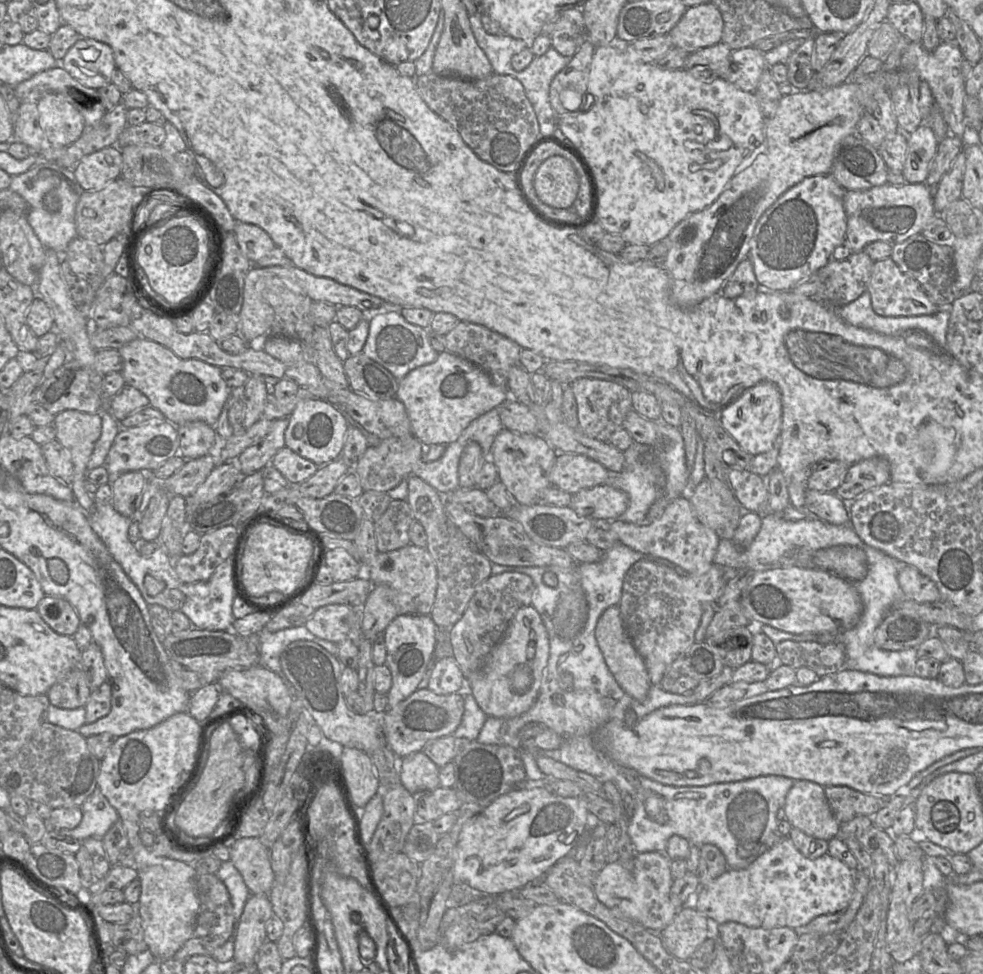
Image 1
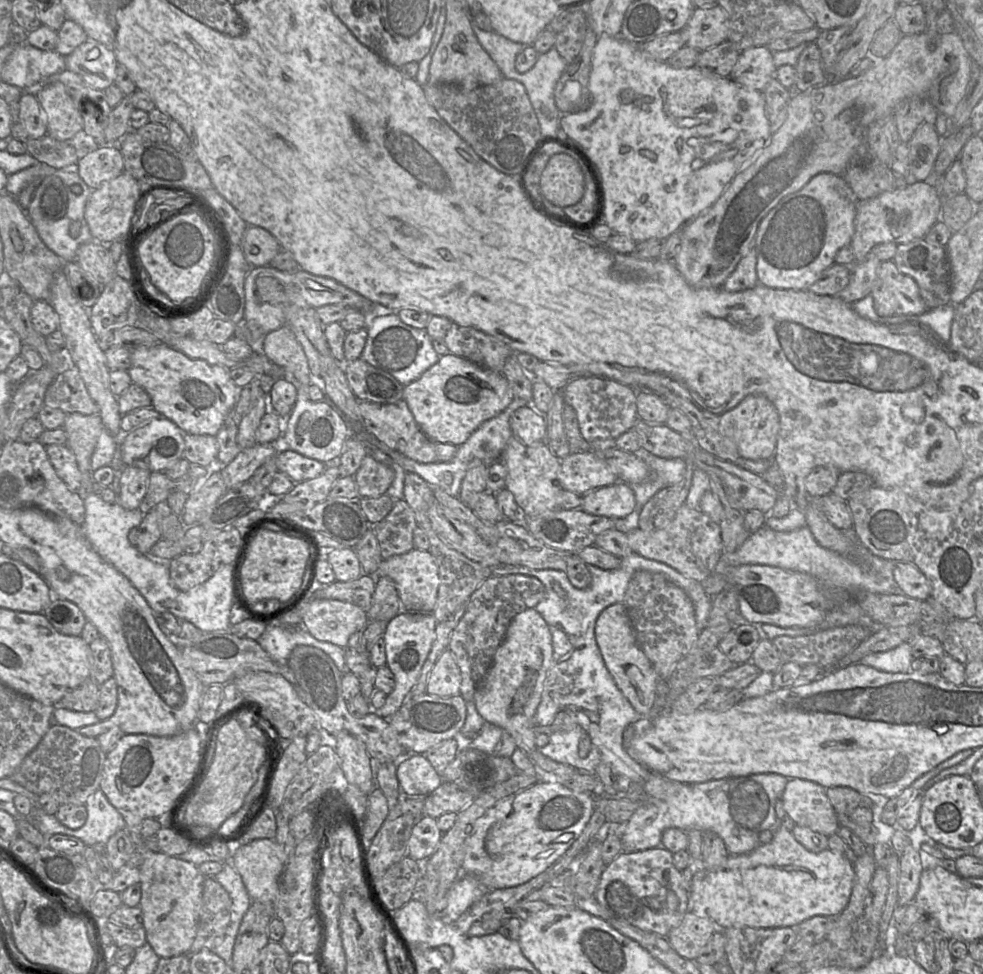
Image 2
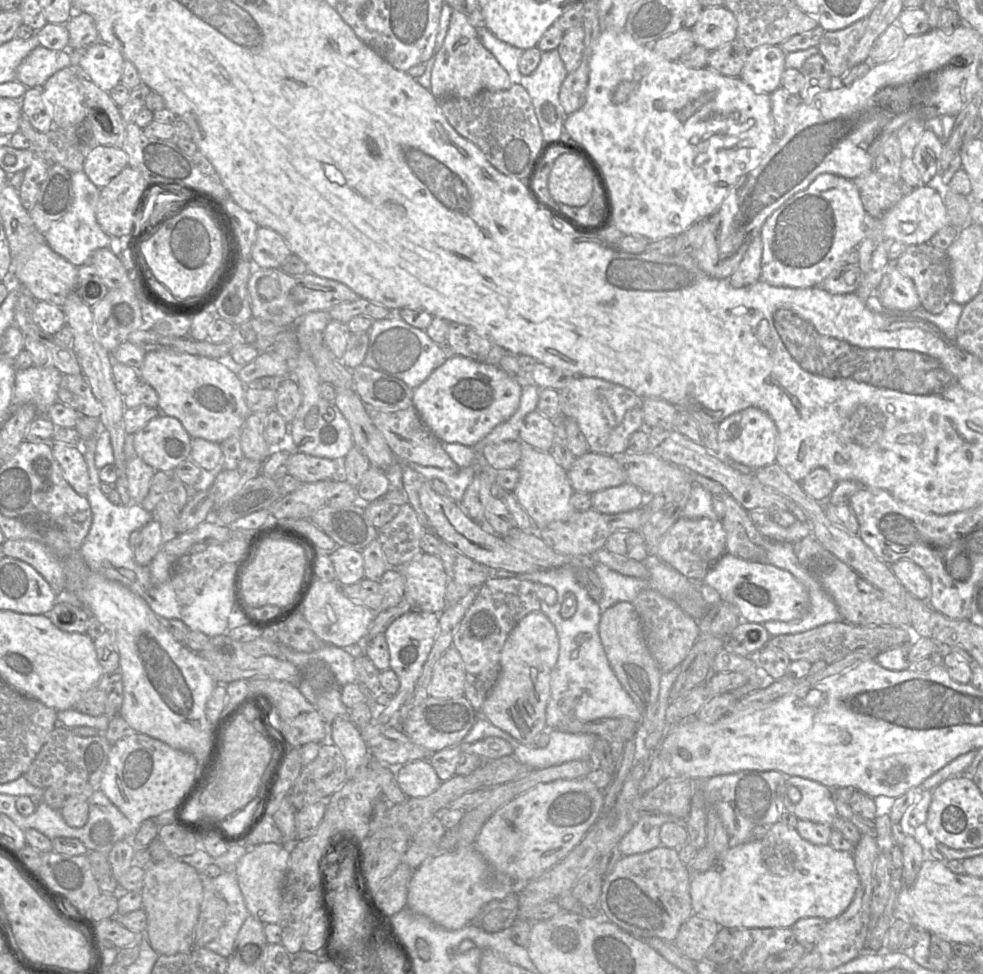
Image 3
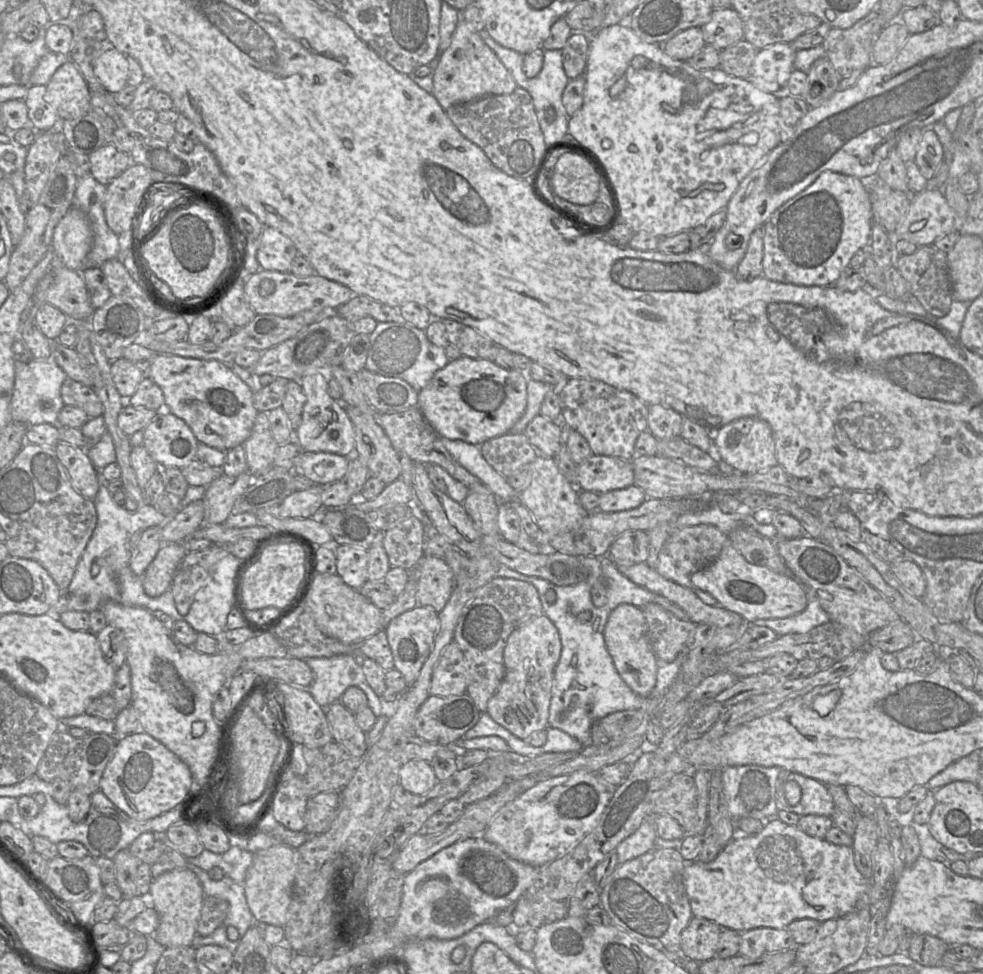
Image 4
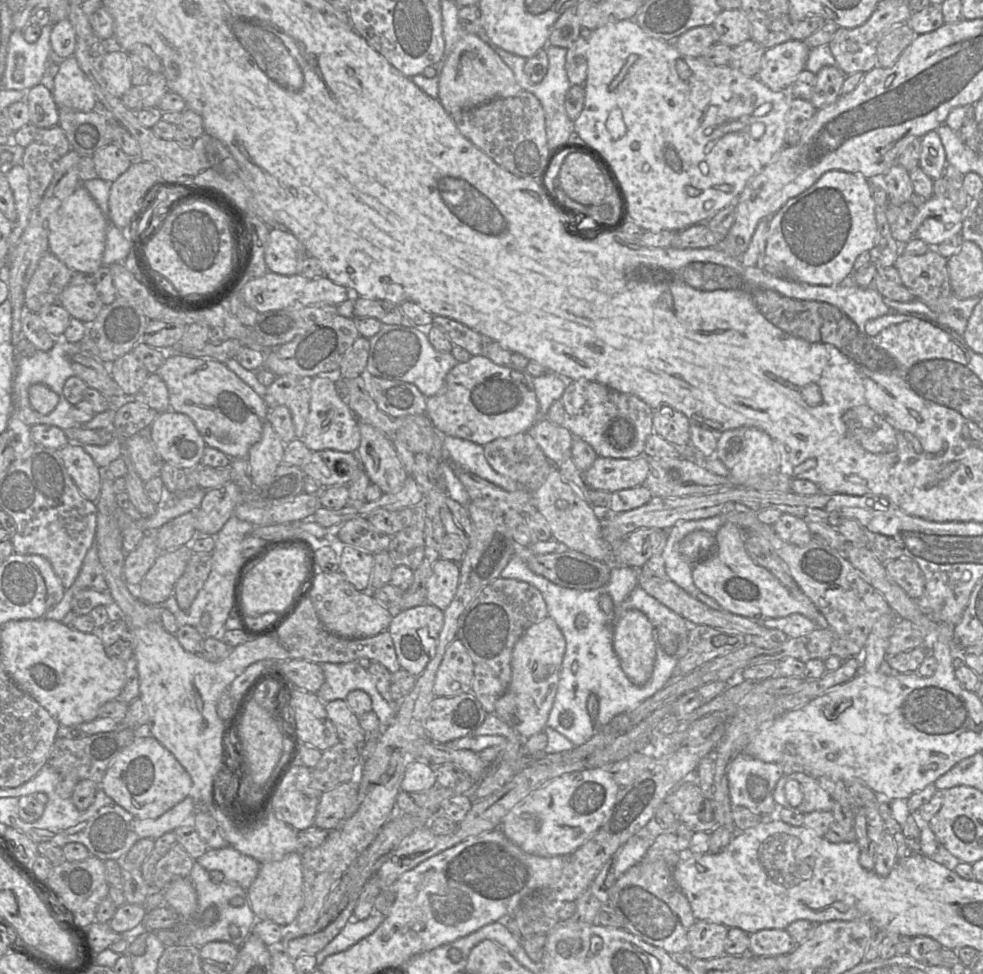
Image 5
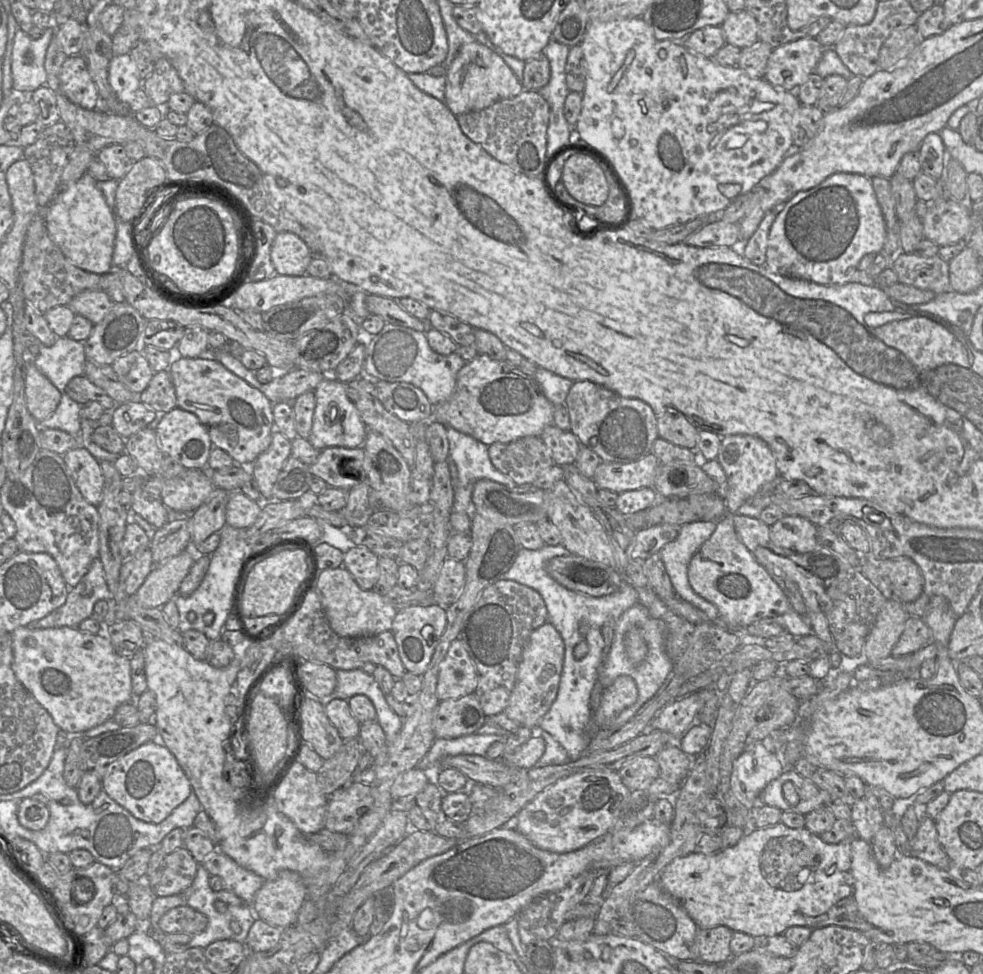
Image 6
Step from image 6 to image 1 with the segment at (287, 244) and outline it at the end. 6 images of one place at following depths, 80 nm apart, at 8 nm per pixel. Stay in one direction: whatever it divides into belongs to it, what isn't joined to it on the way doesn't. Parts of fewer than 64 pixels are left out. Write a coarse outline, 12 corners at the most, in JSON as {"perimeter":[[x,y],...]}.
{"perimeter":[[236,220],[242,253],[256,263],[275,247],[268,233]]}

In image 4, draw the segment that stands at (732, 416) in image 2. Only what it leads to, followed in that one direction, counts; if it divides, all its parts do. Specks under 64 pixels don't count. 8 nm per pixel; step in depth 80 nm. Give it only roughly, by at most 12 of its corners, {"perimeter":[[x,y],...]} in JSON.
{"perimeter":[[756,417],[718,428],[714,445],[744,474],[778,464],[772,429]]}

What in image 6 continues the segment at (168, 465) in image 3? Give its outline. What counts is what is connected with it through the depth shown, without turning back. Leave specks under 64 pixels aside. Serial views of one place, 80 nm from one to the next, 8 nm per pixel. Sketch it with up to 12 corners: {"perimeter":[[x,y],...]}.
{"perimeter":[[175,407],[155,428],[158,446],[186,469],[213,447],[192,412]]}

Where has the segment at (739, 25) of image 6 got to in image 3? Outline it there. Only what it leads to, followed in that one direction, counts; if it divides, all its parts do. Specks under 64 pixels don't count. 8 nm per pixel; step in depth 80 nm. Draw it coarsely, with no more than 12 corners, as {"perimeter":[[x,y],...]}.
{"perimeter":[[725,6],[706,7],[691,28],[710,52],[737,39]]}

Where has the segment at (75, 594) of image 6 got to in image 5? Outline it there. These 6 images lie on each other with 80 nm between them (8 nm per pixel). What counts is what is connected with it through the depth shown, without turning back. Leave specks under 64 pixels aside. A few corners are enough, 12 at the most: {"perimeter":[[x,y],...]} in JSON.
{"perimeter":[[95,538],[75,582],[43,617],[70,625],[114,602]]}

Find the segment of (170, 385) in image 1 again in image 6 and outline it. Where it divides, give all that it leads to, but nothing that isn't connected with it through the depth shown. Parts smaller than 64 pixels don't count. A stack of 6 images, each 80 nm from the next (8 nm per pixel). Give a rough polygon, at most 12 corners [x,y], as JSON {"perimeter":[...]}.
{"perimeter":[[173,356],[177,407],[250,466],[273,403],[220,362]]}

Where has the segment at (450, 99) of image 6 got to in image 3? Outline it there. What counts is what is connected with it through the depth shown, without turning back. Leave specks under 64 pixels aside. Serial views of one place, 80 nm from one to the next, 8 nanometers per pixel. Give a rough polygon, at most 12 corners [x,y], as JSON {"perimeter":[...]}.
{"perimeter":[[453,10],[432,69],[437,99],[507,90],[506,70]]}

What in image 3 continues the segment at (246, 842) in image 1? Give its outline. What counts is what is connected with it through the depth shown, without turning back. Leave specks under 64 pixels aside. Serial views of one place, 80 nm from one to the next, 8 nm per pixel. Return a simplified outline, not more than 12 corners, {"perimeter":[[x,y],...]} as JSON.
{"perimeter":[[290,846],[247,848],[236,878],[249,914],[279,924]]}

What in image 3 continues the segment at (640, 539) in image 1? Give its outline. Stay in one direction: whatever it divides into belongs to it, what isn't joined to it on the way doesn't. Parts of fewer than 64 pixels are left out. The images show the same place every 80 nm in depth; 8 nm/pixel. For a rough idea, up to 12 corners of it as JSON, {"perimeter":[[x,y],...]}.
{"perimeter":[[680,517],[656,556],[702,581],[726,553],[719,520]]}

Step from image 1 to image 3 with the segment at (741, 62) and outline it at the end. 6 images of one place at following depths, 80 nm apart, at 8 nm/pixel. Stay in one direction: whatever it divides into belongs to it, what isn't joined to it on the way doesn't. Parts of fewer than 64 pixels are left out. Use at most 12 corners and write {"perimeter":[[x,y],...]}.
{"perimeter":[[750,50],[739,78],[757,93],[781,86],[786,53]]}

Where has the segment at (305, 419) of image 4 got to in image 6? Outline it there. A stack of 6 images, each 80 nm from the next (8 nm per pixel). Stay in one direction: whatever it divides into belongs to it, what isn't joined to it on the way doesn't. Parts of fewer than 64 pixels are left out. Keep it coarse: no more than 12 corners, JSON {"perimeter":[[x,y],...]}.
{"perimeter":[[325,377],[314,390],[309,442],[362,447],[367,427],[346,383]]}

